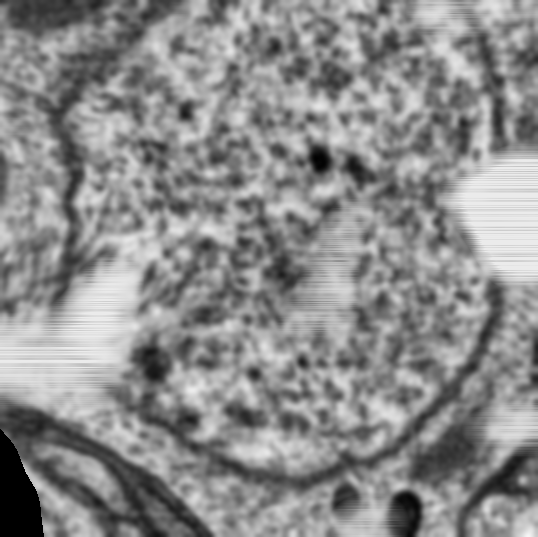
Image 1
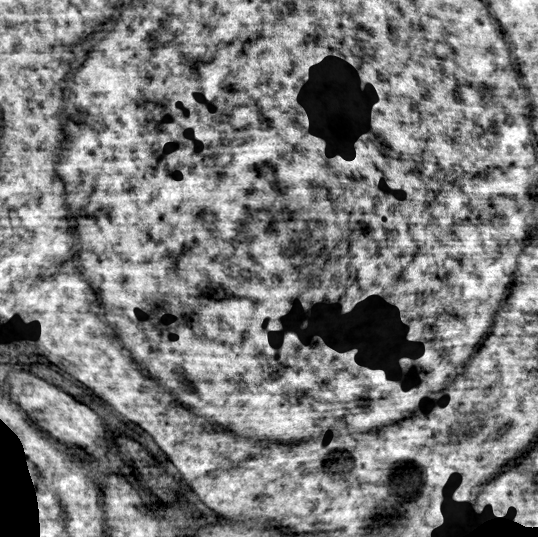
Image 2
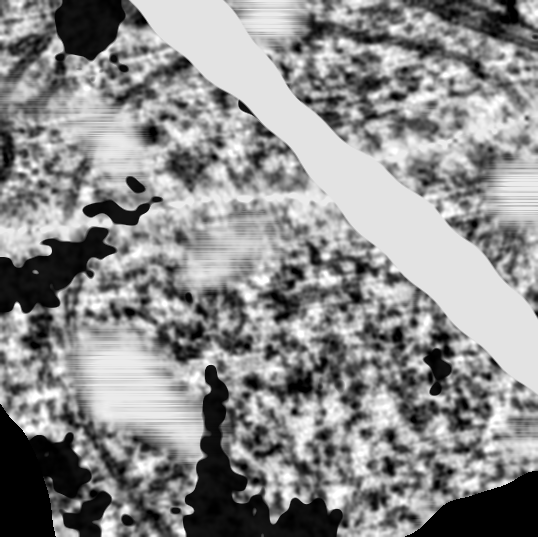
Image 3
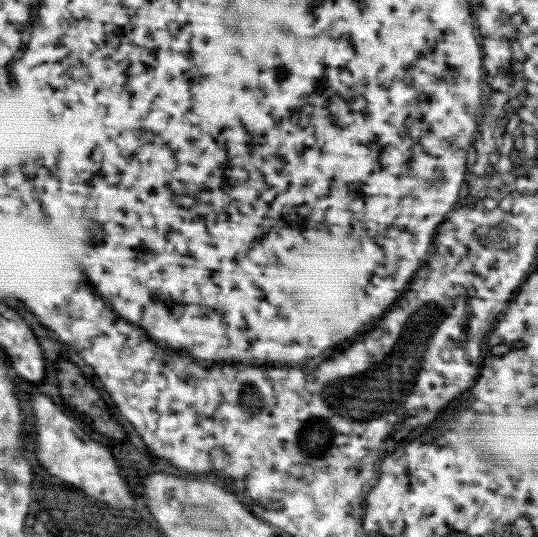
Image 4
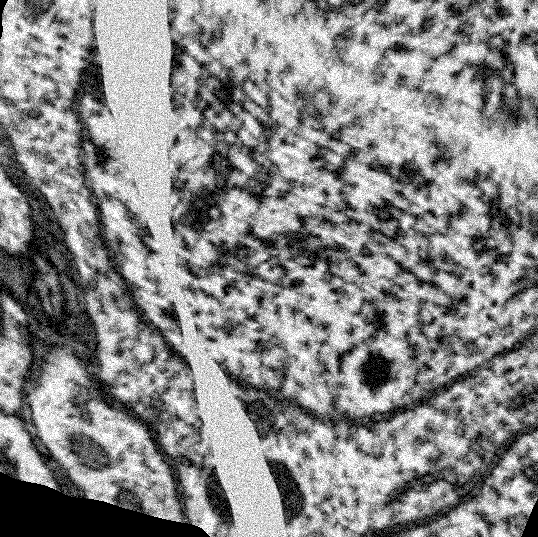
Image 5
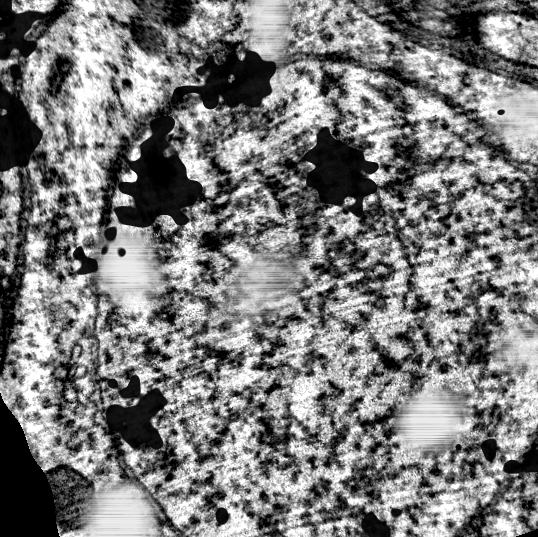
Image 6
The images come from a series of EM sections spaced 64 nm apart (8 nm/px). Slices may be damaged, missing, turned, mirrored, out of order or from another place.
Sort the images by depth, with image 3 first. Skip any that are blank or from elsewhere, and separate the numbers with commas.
3, 5, 6, 2, 1, 4

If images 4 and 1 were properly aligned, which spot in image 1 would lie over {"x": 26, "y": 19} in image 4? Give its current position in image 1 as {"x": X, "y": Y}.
{"x": 69, "y": 151}

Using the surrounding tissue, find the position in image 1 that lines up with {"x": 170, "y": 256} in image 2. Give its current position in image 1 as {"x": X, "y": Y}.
{"x": 170, "y": 290}

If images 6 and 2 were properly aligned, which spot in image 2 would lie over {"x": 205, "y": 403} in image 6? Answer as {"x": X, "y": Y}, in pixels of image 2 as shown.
{"x": 438, "y": 129}

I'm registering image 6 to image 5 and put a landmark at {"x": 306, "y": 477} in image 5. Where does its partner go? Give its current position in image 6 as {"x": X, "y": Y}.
{"x": 149, "y": 33}

